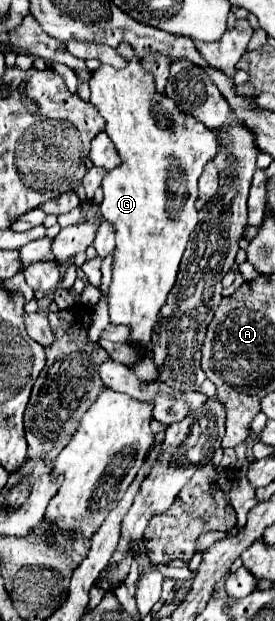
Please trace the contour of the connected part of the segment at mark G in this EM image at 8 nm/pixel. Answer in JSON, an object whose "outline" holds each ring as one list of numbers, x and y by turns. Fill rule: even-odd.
{"outline":[[118,44,116,52,126,58,126,66,122,70,102,64,90,76,90,102,106,120,104,130,122,158,122,164,110,170,102,180,104,200,100,204,102,216,116,226,116,256,110,284,110,322,128,324,132,328,130,340,134,344,146,346,150,352,152,334,160,320,160,308,176,280,188,236,198,222,198,212,194,208,198,198,198,178,204,170,204,164,216,154,216,136,190,114,184,114,166,94,156,92,154,74,144,70,142,60,136,56,130,44]]}

